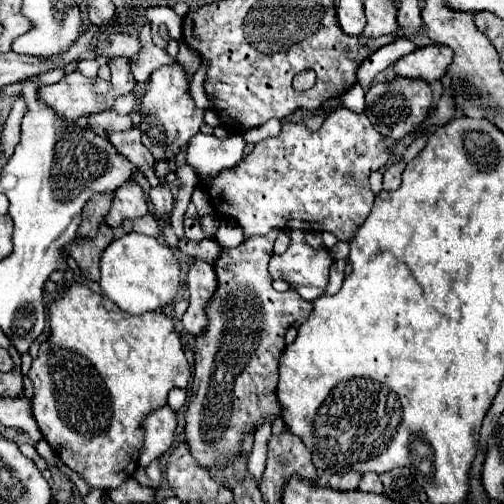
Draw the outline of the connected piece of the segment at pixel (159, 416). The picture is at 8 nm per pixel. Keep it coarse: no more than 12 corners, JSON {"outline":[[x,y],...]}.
{"outline":[[166,405],[144,419],[140,465],[164,455],[176,431]]}

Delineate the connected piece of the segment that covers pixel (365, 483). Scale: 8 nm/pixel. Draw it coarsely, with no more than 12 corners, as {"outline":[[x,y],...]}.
{"outline":[[364,473],[358,485],[360,491],[382,493],[376,473]]}

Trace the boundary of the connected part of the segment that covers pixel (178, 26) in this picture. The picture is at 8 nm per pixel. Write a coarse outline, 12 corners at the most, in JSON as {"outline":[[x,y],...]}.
{"outline":[[148,3],[146,17],[164,25],[168,37],[182,39],[182,17],[166,3]]}

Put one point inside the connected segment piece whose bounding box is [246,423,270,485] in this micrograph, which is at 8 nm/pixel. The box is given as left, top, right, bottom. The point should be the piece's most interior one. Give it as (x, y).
(257, 460)

